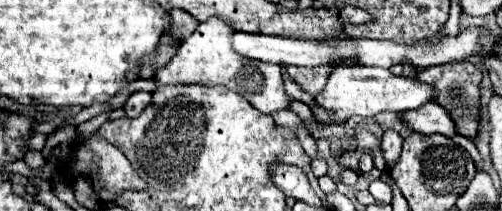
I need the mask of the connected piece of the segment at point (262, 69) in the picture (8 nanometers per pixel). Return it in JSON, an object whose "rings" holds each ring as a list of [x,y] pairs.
{"rings":[[[210,18],[198,24],[196,32],[180,44],[178,52],[170,58],[170,62],[156,72],[154,76],[156,84],[158,86],[164,84],[226,86],[228,90],[236,90],[238,94],[242,94],[256,110],[262,110],[264,114],[288,108],[280,66],[238,56],[232,50],[232,34],[234,30],[230,28],[230,24],[222,22],[220,18]]]}

